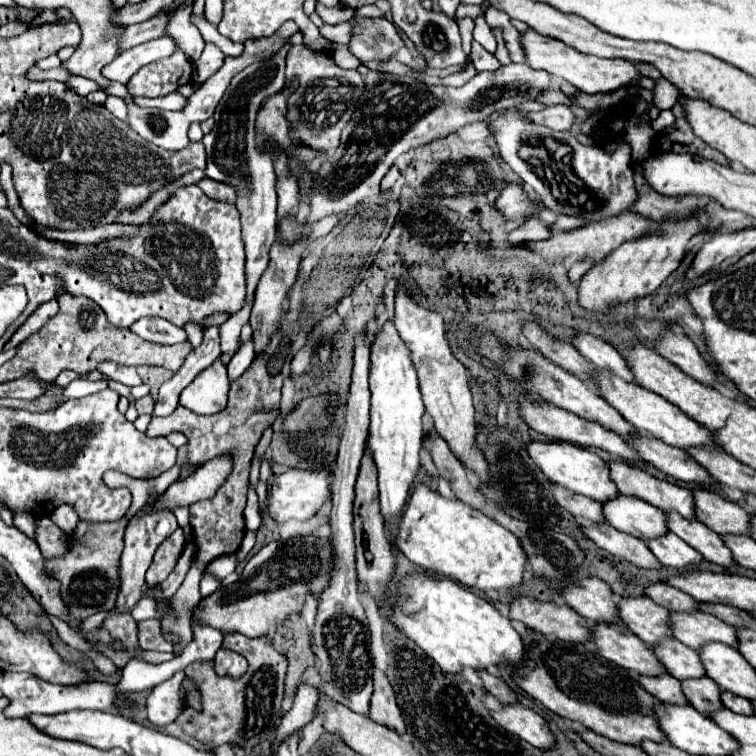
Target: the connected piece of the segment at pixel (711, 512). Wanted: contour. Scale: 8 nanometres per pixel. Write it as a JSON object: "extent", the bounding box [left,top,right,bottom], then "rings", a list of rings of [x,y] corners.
{"extent":[692,485,750,535],"rings":[[[700,485],[692,489],[692,495],[694,495],[696,519],[702,521],[708,529],[716,531],[718,535],[724,535],[724,533],[748,535],[750,515],[740,505]]]}

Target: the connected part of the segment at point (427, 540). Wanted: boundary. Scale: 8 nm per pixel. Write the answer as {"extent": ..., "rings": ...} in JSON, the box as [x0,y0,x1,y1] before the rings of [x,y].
{"extent":[396,483,524,591],"rings":[[[418,483],[414,487],[414,493],[410,495],[410,501],[398,521],[398,537],[396,537],[396,547],[418,567],[424,571],[454,579],[462,583],[464,587],[476,587],[478,591],[486,589],[510,589],[518,583],[522,583],[524,577],[524,549],[520,549],[518,537],[504,529],[500,523],[494,519],[486,517],[472,505],[466,505],[456,499],[446,499],[426,483]]]}

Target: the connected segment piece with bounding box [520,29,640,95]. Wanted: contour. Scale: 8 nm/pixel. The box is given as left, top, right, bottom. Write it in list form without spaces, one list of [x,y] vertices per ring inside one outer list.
[[[534,29],[524,31],[520,37],[520,43],[528,59],[528,65],[532,69],[544,69],[554,77],[562,77],[588,95],[616,91],[628,85],[632,79],[640,77],[640,73],[636,71],[636,65],[626,63],[626,59],[598,59],[596,55],[584,55],[584,53],[578,53],[576,49],[570,49],[568,45],[562,45],[560,41],[554,41],[552,37],[544,37],[536,33]]]

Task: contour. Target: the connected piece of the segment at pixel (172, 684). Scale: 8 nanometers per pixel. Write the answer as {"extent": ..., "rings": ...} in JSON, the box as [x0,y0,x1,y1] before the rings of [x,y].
{"extent":[146,671,186,727],"rings":[[[176,671],[170,679],[166,679],[164,683],[156,685],[146,701],[146,711],[148,711],[148,719],[152,725],[164,727],[172,721],[176,721],[176,717],[182,713],[184,703],[180,699],[180,683],[186,677],[184,671]]]}

